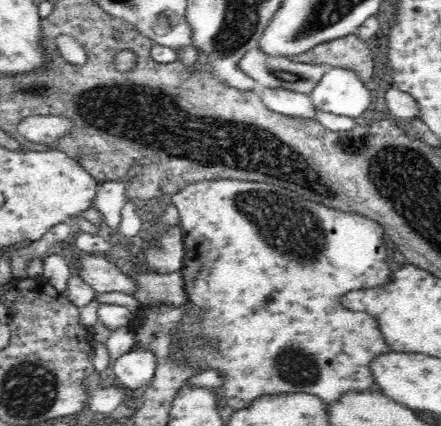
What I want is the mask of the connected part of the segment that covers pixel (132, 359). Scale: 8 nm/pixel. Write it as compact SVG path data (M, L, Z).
M135 343L128 353L113 360L114 382L123 389L140 389L150 384L157 368L157 357L147 347Z

